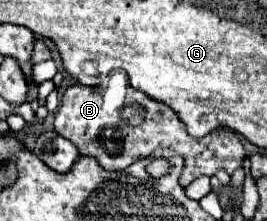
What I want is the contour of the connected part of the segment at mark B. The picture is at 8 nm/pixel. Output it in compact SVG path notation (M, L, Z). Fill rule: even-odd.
M111 72L104 82L104 86L71 84L65 88L55 114L55 132L73 142L81 154L95 156L105 170L127 170L127 166L147 158L157 148L169 148L181 154L181 186L189 186L199 176L213 176L217 170L233 174L237 168L245 168L245 150L233 130L213 130L205 138L191 138L187 126L183 126L169 106L131 87L124 72ZM133 104L143 108L143 122L123 122L123 110Z

